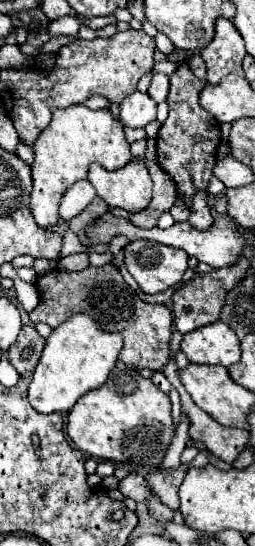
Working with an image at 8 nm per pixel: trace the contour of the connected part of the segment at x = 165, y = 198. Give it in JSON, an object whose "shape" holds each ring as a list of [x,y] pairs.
{"shape":[[[147,138],[147,152],[145,152],[145,166],[151,174],[153,180],[153,198],[149,202],[149,206],[137,214],[131,216],[131,222],[137,226],[155,226],[157,218],[171,210],[173,202],[175,202],[175,182],[171,180],[171,176],[167,172],[163,172],[163,168],[157,164],[157,156],[155,156],[155,140]]]}

